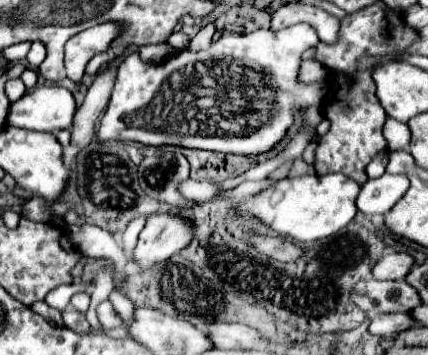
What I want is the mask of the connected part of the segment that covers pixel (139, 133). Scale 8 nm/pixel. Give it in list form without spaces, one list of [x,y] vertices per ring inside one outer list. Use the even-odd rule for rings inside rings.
[[[302,22],[280,32],[256,30],[250,34],[224,34],[204,52],[182,50],[168,56],[162,64],[144,62],[134,52],[119,64],[96,138],[152,146],[176,144],[228,154],[268,152],[284,138],[292,124],[292,110],[320,104],[326,96],[324,82],[298,82],[302,62],[300,44],[318,42],[312,30],[310,24]],[[160,82],[166,90],[164,100],[153,100]],[[126,116],[128,124],[124,120]]]

